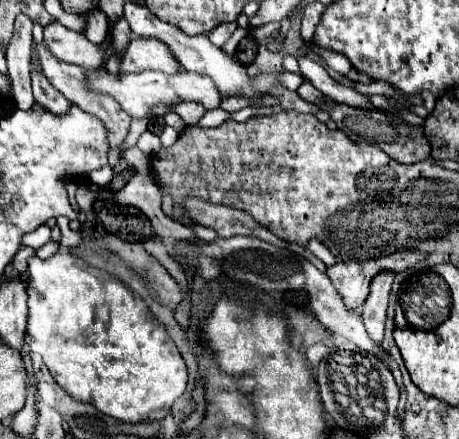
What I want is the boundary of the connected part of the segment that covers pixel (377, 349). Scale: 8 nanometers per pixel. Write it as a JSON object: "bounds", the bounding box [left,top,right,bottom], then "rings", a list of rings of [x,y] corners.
{"bounds":[304,261,404,391],"rings":[[[304,261],[304,275],[306,275],[306,291],[308,291],[308,295],[310,295],[310,309],[314,311],[314,315],[318,315],[320,323],[322,323],[332,335],[336,335],[336,337],[340,337],[340,339],[348,339],[348,341],[352,341],[360,351],[374,353],[378,359],[382,359],[382,361],[392,369],[392,375],[394,375],[398,387],[400,387],[400,391],[404,391],[404,383],[402,383],[402,375],[400,375],[398,363],[396,363],[396,361],[390,357],[390,353],[384,351],[378,343],[372,343],[372,341],[370,341],[370,335],[366,333],[364,325],[362,325],[360,313],[354,311],[354,309],[346,309],[346,305],[342,305],[342,297],[338,297],[338,293],[336,293],[336,289],[334,289],[332,281],[330,281],[322,271],[318,271],[310,261]]]}

